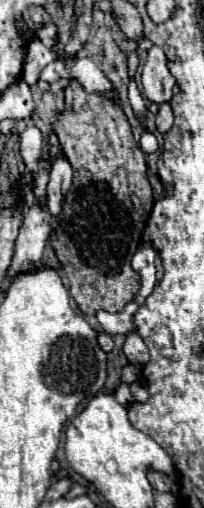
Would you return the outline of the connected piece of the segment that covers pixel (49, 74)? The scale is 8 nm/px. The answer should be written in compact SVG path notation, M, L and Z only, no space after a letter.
M70 57L64 61L56 59L48 63L40 73L40 79L48 81L48 83L54 83L54 81L62 78L76 79L84 87L84 91L102 95L116 105L120 101L118 87L88 57Z

